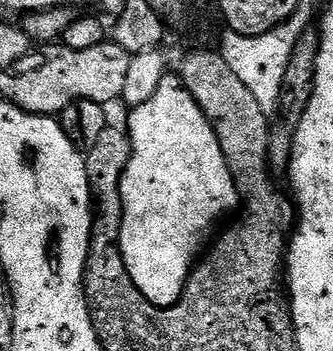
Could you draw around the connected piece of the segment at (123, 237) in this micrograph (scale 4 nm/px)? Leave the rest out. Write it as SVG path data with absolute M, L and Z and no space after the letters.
M168 73L160 81L156 93L152 93L144 105L133 108L129 114L130 160L118 181L118 194L122 200L120 245L124 265L136 289L140 289L152 306L172 307L183 298L186 281L199 258L198 250L206 234L225 211L239 206L238 186L228 169L214 127L192 93L182 86L177 74Z

